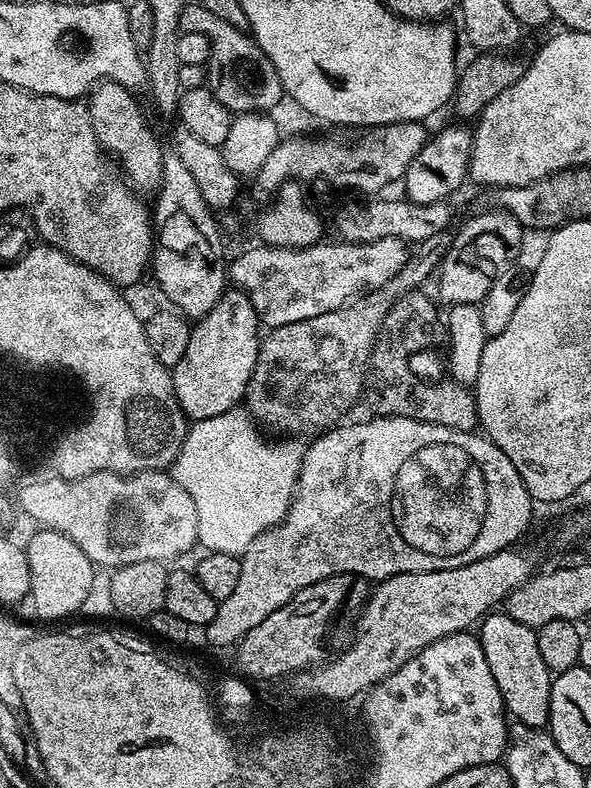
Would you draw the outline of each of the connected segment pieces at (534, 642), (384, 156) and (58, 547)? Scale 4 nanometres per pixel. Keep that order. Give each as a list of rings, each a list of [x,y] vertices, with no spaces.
[[[500,610],[485,615],[479,628],[478,639],[486,654],[486,662],[490,662],[490,674],[494,674],[494,682],[498,682],[505,713],[513,721],[516,719],[517,725],[547,729],[554,673],[546,666],[546,662],[542,662],[536,629],[522,626],[522,622],[514,622],[514,618]]]
[[[419,120],[410,122],[398,122],[397,124],[381,124],[369,127],[361,136],[353,140],[311,140],[308,134],[292,136],[281,139],[278,146],[274,146],[274,154],[266,158],[266,162],[260,167],[260,171],[254,177],[254,183],[264,192],[275,194],[280,191],[280,185],[292,182],[305,182],[304,180],[325,180],[336,188],[357,188],[360,192],[372,192],[368,194],[380,194],[387,184],[403,181],[404,171],[418,158],[422,146],[428,143],[430,132],[424,129],[425,125]]]
[[[36,530],[26,540],[26,551],[30,562],[30,605],[44,620],[60,620],[76,612],[88,600],[97,569],[90,558],[67,536],[65,532]]]

